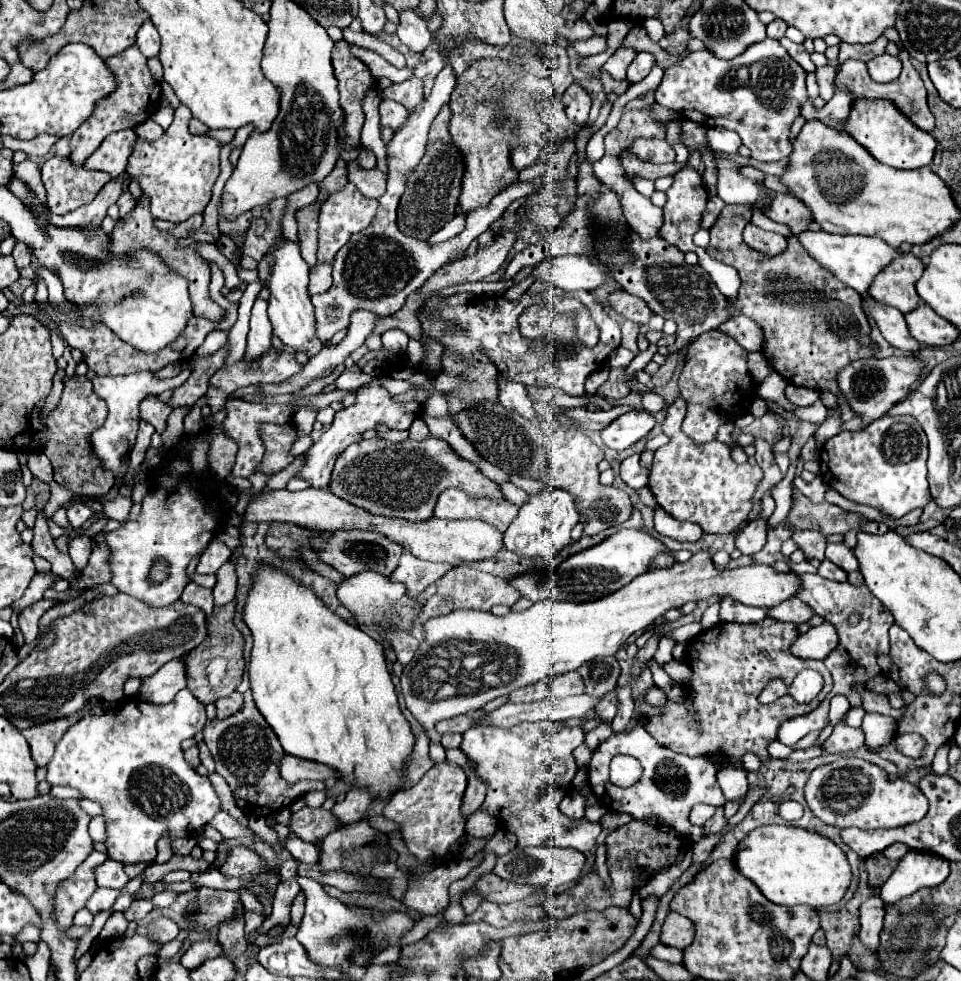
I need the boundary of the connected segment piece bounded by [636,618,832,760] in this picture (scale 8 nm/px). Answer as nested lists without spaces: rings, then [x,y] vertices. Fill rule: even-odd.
[[[764,618],[762,622],[756,624],[718,624],[706,632],[700,632],[690,644],[688,644],[688,662],[692,666],[692,680],[686,686],[692,692],[692,702],[696,706],[696,712],[690,712],[686,706],[668,702],[664,710],[652,708],[644,702],[644,698],[636,700],[636,708],[640,710],[640,714],[648,714],[648,724],[646,730],[666,748],[686,754],[686,756],[722,756],[722,758],[730,758],[736,756],[738,760],[742,760],[742,756],[746,752],[754,752],[760,760],[768,758],[768,744],[772,740],[776,740],[776,732],[778,726],[784,720],[808,714],[812,710],[816,710],[820,706],[820,702],[826,698],[826,694],[832,690],[832,676],[828,672],[828,668],[824,666],[824,662],[820,660],[802,660],[790,654],[790,646],[792,642],[798,638],[798,630],[794,624],[790,622],[776,622],[772,618]],[[804,668],[812,668],[816,672],[822,674],[824,678],[824,690],[818,694],[818,698],[810,704],[798,704],[790,694],[778,698],[774,704],[762,706],[758,702],[758,694],[764,690],[764,686],[772,680],[772,678],[782,678],[786,682],[786,686],[792,684],[792,680],[796,678],[796,674]]]

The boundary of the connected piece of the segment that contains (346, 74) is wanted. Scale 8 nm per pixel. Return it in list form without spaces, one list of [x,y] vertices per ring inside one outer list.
[[[340,40],[332,50],[332,66],[334,76],[338,80],[340,106],[346,114],[346,148],[356,148],[360,144],[360,132],[364,126],[362,98],[368,92],[368,86],[374,84],[368,68],[350,52],[350,44]]]

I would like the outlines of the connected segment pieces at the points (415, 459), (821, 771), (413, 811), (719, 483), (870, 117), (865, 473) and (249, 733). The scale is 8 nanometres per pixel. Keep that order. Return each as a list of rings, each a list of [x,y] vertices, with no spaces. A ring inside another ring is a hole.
[[[430,436],[422,442],[406,440],[392,444],[388,440],[376,438],[350,444],[336,458],[332,482],[328,488],[334,496],[358,508],[364,508],[370,514],[402,518],[408,522],[424,522],[432,518],[436,498],[446,488],[460,488],[474,498],[488,498],[498,502],[506,500],[496,482],[488,480],[476,464],[454,454],[454,450],[436,436]]]
[[[838,758],[832,764],[816,768],[806,782],[806,802],[814,816],[836,828],[898,828],[920,822],[928,812],[928,798],[914,784],[900,776],[888,776],[882,768],[860,758]]]
[[[440,762],[434,764],[424,778],[408,788],[394,794],[394,798],[386,804],[384,816],[400,824],[400,832],[408,850],[424,862],[440,860],[450,854],[450,846],[464,834],[464,818],[460,814],[462,794],[466,790],[466,774],[458,764]]]
[[[678,398],[668,406],[668,416],[662,424],[662,432],[670,436],[670,442],[656,450],[652,462],[652,474],[648,488],[652,490],[656,502],[676,520],[694,522],[704,532],[710,534],[730,534],[740,528],[744,518],[752,510],[752,496],[764,478],[760,466],[736,464],[730,458],[734,446],[722,444],[718,440],[696,444],[682,432],[682,420],[686,412],[686,402]]]
[[[856,100],[850,110],[850,118],[846,122],[848,134],[860,142],[878,162],[902,168],[902,170],[914,170],[928,166],[934,158],[936,142],[932,142],[932,134],[926,134],[918,130],[906,116],[902,116],[896,106],[888,100]]]
[[[886,416],[866,430],[840,432],[830,438],[820,454],[824,482],[844,498],[872,506],[890,518],[902,518],[914,508],[924,508],[932,496],[926,480],[928,444],[922,426],[912,416]]]
[[[252,690],[244,692],[244,704],[234,716],[226,720],[206,722],[204,742],[212,752],[212,758],[216,762],[216,772],[228,782],[238,808],[248,818],[266,818],[268,812],[288,808],[292,802],[296,802],[298,798],[306,796],[312,790],[324,790],[324,782],[302,780],[290,786],[280,778],[278,760],[284,752],[276,734],[266,724],[264,716],[258,712],[252,700]]]

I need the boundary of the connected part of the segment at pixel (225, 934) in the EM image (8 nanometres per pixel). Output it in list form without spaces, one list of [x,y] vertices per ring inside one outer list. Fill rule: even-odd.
[[[242,917],[235,920],[240,921],[225,923],[218,931],[218,941],[224,948],[224,957],[232,960],[232,962],[235,962],[246,951],[248,946],[244,937],[245,920]]]

